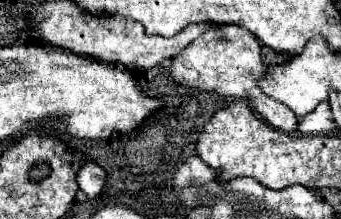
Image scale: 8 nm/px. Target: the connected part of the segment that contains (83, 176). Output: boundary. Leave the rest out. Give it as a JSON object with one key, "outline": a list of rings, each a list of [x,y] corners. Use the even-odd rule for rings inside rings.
{"outline":[[[82,154],[76,156],[80,162],[82,162],[82,168],[78,172],[78,184],[80,184],[80,190],[88,194],[88,198],[96,200],[102,196],[104,192],[104,184],[106,184],[106,172],[94,164],[92,160],[84,158]]]}

